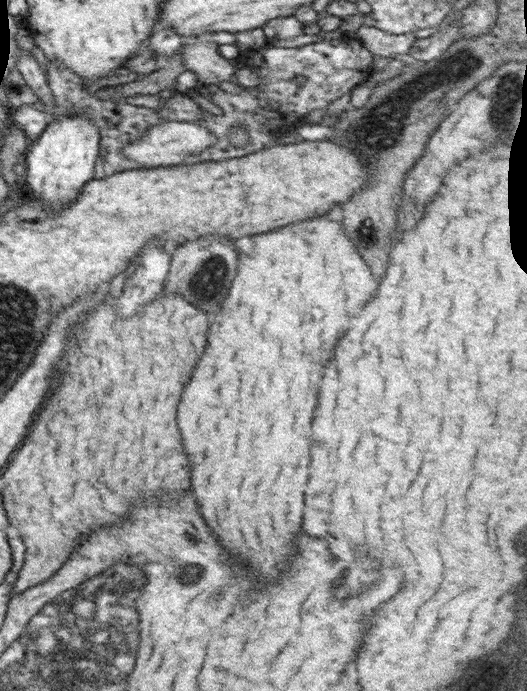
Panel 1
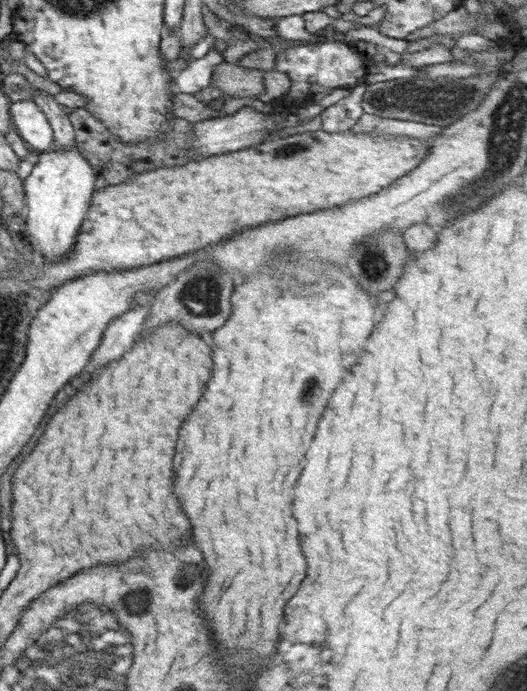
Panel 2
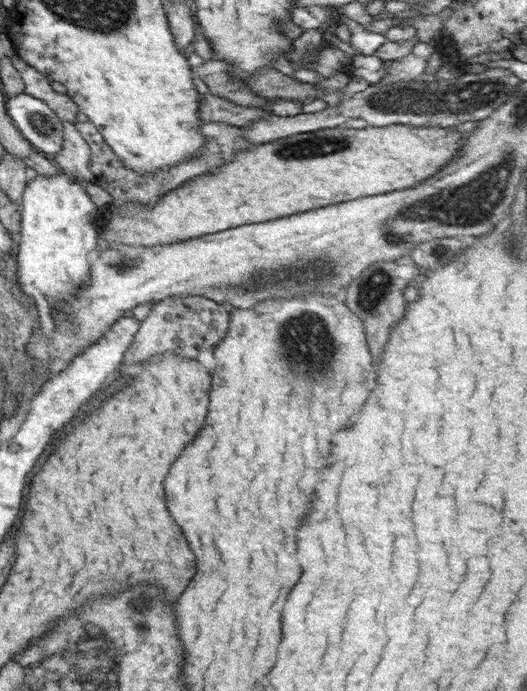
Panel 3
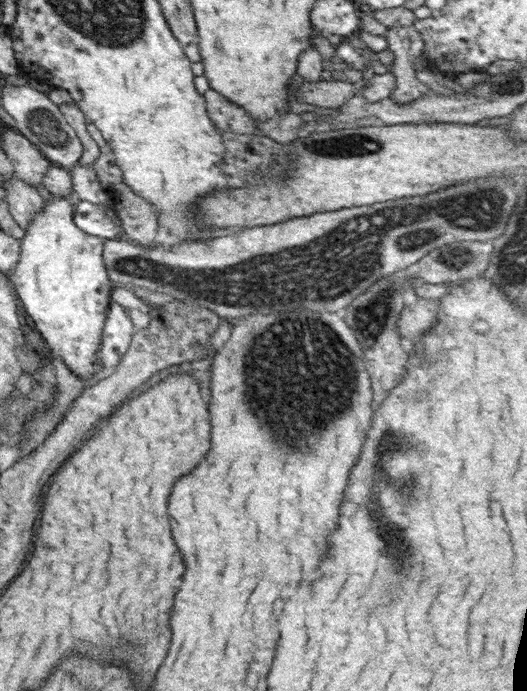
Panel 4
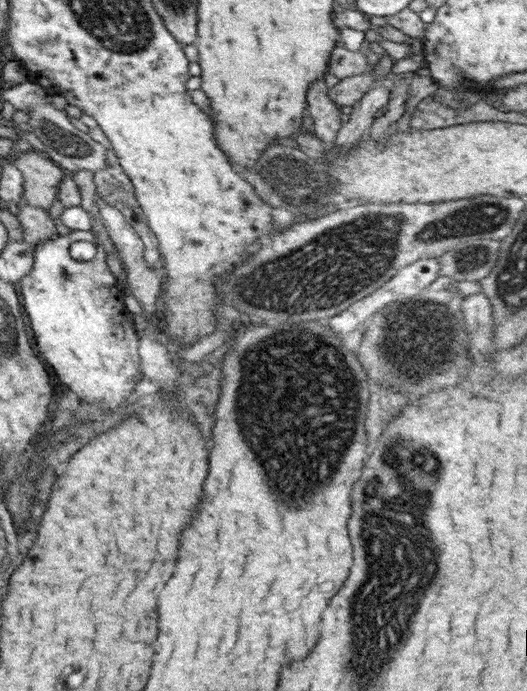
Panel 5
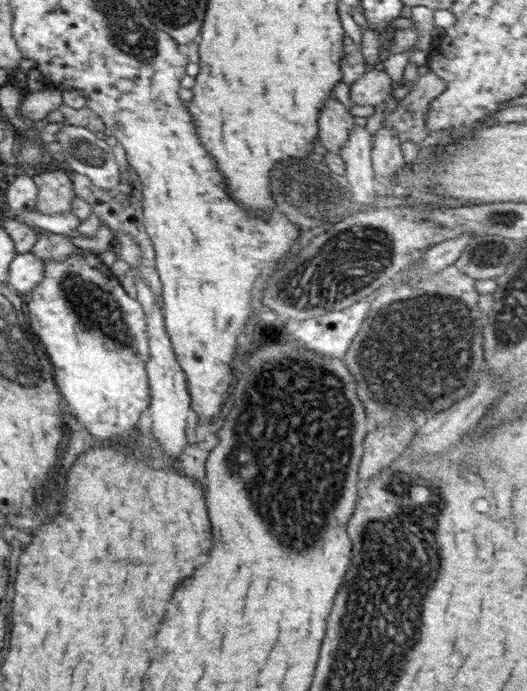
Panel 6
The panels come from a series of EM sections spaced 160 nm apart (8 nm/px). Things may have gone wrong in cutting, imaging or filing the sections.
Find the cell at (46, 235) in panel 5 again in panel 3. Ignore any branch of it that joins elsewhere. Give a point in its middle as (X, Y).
(10, 176)

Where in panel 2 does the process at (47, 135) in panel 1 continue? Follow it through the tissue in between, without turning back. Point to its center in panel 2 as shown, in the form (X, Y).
(60, 191)

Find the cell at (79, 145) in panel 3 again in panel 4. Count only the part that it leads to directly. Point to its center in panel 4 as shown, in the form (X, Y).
(87, 188)

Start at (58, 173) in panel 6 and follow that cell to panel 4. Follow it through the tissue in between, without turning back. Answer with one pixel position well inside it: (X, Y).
(30, 166)

